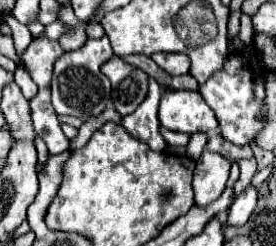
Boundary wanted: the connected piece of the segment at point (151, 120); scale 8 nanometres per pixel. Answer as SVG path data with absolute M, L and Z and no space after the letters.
M152 77L148 79L150 81L150 89L148 89L148 95L146 99L140 103L140 107L122 119L122 125L126 127L126 131L144 141L150 149L154 151L164 151L166 149L166 141L162 139L160 135L160 121L158 121L158 101L160 101L160 85L152 81Z

